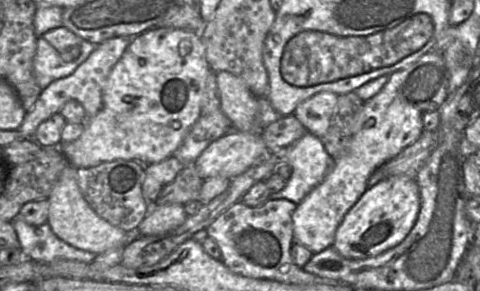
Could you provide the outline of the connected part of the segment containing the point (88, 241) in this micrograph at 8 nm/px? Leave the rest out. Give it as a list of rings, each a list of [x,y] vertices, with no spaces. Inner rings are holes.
[[[68,164],[63,169],[47,200],[47,223],[58,238],[77,249],[99,255],[110,249],[125,246],[133,239],[133,233],[126,233],[113,226],[90,207],[79,189],[77,168],[72,165]]]

